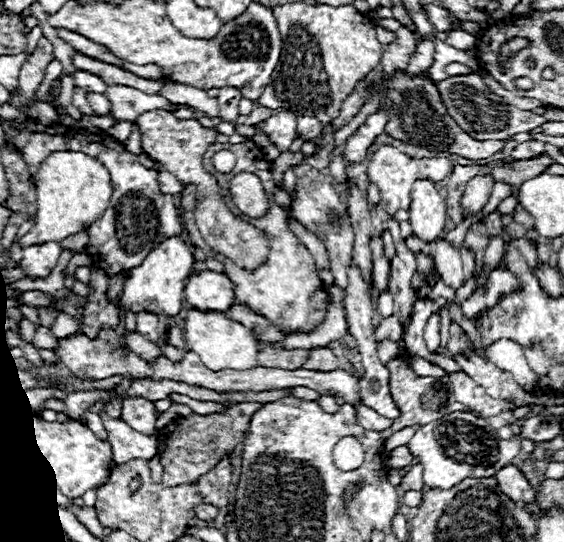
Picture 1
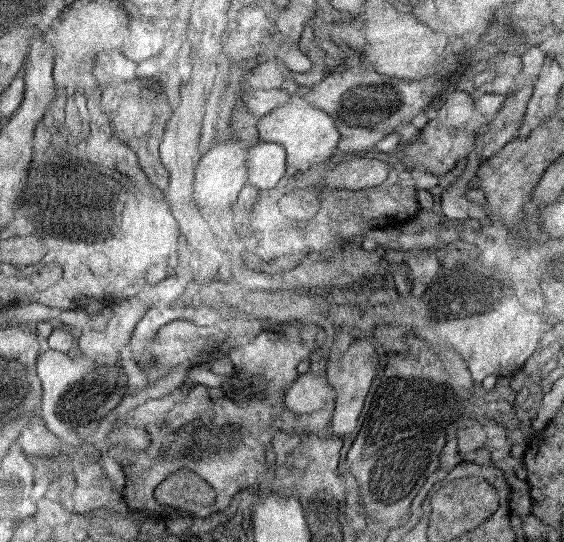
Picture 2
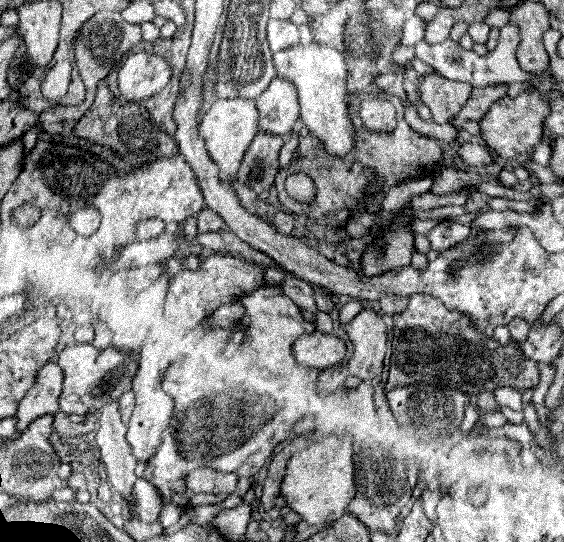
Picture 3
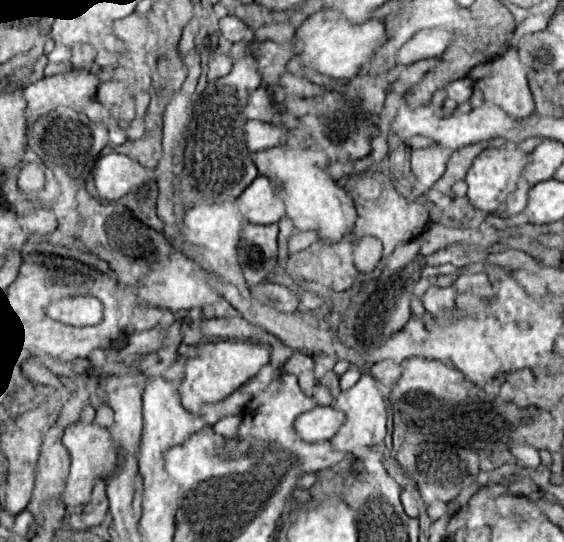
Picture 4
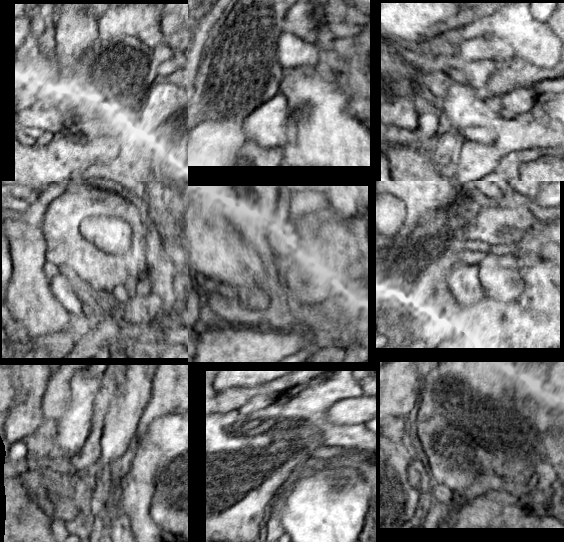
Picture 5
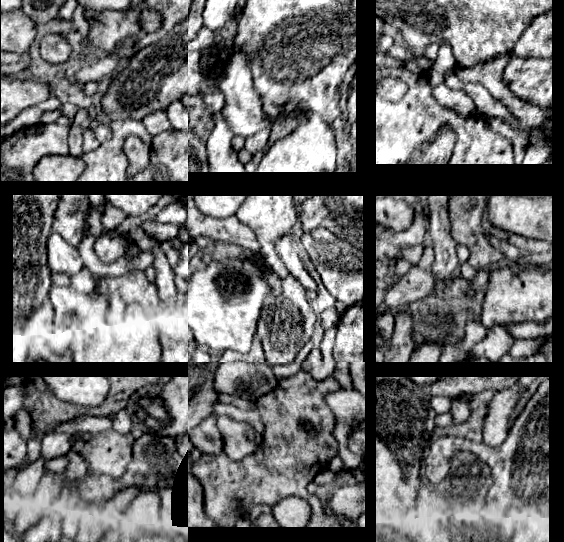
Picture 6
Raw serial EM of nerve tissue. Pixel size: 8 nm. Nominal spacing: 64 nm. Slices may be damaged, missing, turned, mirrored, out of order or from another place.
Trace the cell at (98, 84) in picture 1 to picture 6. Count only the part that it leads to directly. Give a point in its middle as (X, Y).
(55, 445)

